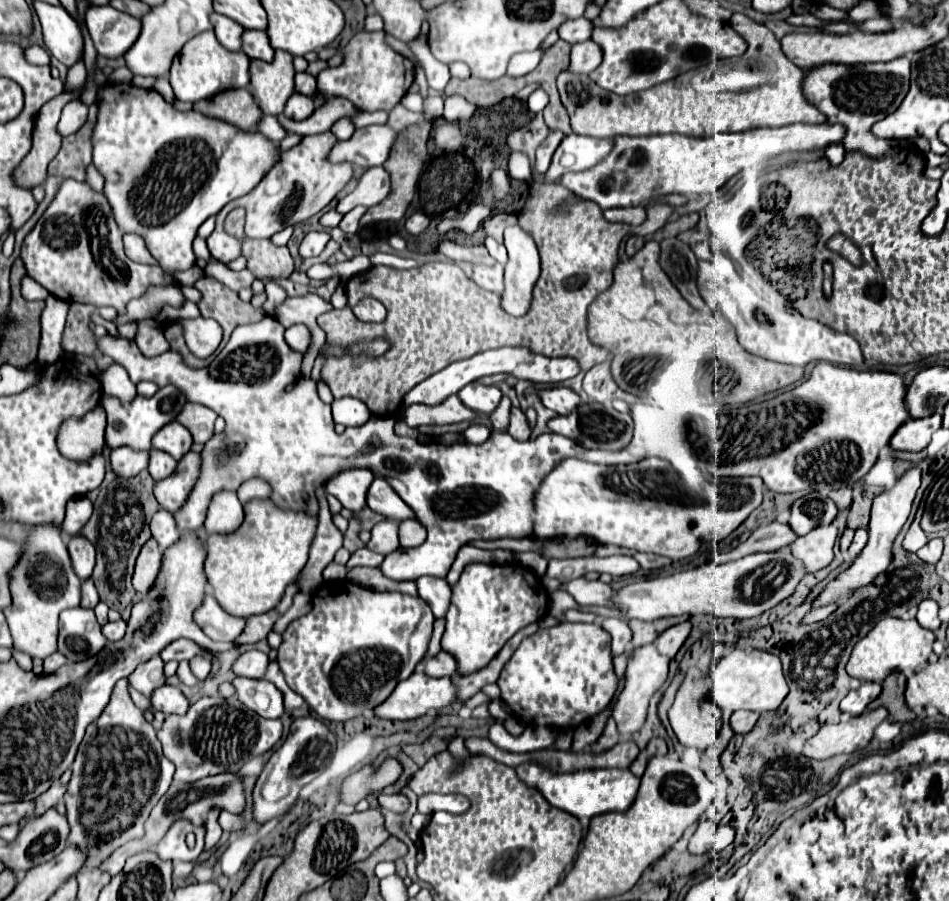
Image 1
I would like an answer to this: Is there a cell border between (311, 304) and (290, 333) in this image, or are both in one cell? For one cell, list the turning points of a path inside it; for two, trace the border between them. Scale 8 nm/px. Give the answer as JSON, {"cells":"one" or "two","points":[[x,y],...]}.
{"cells":"two","points":[[286,329],[295,324],[304,324],[309,328],[312,340],[304,354]]}

